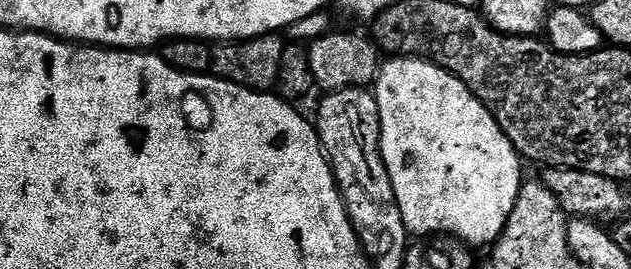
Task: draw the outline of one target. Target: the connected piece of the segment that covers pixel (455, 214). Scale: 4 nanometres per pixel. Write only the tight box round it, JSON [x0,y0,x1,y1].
[373,57,525,248]

